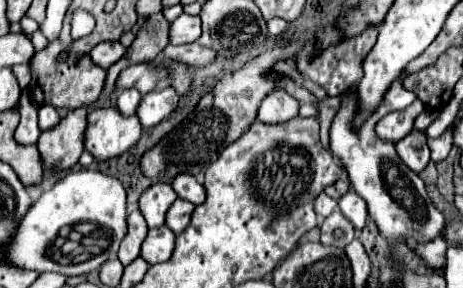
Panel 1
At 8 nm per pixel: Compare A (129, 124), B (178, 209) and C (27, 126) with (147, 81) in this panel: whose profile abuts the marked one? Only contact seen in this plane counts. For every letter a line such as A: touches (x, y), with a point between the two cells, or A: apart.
A: apart
B: apart
C: apart

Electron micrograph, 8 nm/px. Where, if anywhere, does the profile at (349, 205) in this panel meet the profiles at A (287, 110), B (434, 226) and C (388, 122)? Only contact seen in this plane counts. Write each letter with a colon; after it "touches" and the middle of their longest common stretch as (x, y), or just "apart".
A: apart
B: touches (362, 199)
C: apart

